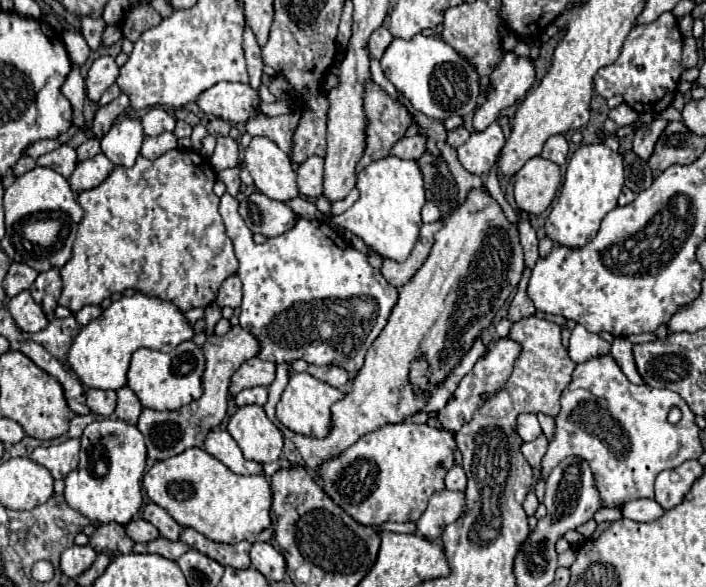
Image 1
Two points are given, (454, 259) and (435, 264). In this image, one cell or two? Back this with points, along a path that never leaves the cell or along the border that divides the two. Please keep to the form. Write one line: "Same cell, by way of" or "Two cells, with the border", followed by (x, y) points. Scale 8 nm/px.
Same cell, by way of (445, 264)

